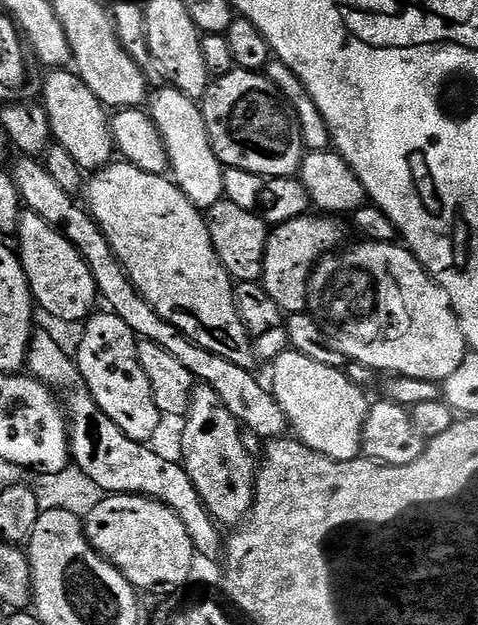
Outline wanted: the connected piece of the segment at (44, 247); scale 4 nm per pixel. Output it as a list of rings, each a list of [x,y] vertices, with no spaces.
[[[27,212],[18,219],[19,246],[17,253],[31,285],[31,297],[38,309],[63,322],[79,322],[91,317],[96,309],[97,287],[94,274],[81,252],[66,235],[47,223],[41,216]]]

